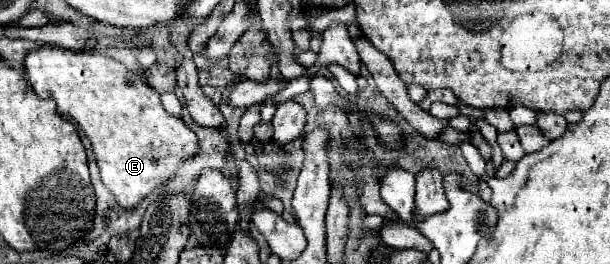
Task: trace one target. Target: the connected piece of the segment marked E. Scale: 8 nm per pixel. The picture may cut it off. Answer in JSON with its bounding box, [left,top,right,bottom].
[25,46,199,210]

